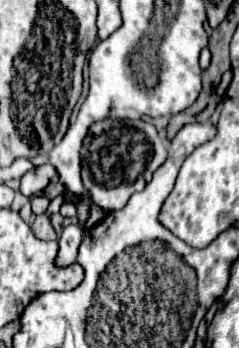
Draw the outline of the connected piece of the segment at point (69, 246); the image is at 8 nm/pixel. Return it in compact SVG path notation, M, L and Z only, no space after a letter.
M69 224L63 228L63 234L59 238L59 254L57 254L59 266L69 266L75 262L77 248L83 238L85 238L85 230L79 224Z

